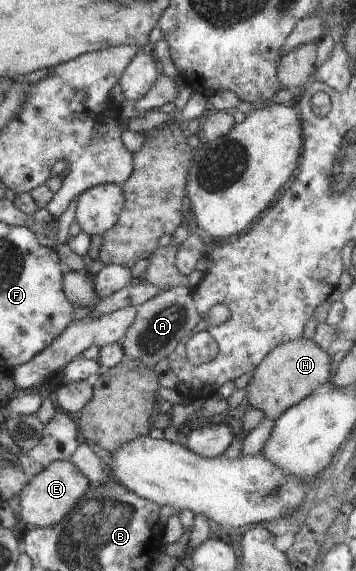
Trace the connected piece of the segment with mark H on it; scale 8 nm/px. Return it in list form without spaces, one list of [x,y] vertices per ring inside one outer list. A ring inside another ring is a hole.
[[[301,336],[294,341],[278,345],[254,370],[254,376],[247,386],[245,404],[261,410],[265,418],[276,422],[291,406],[321,390],[330,374],[332,358],[313,340]]]

